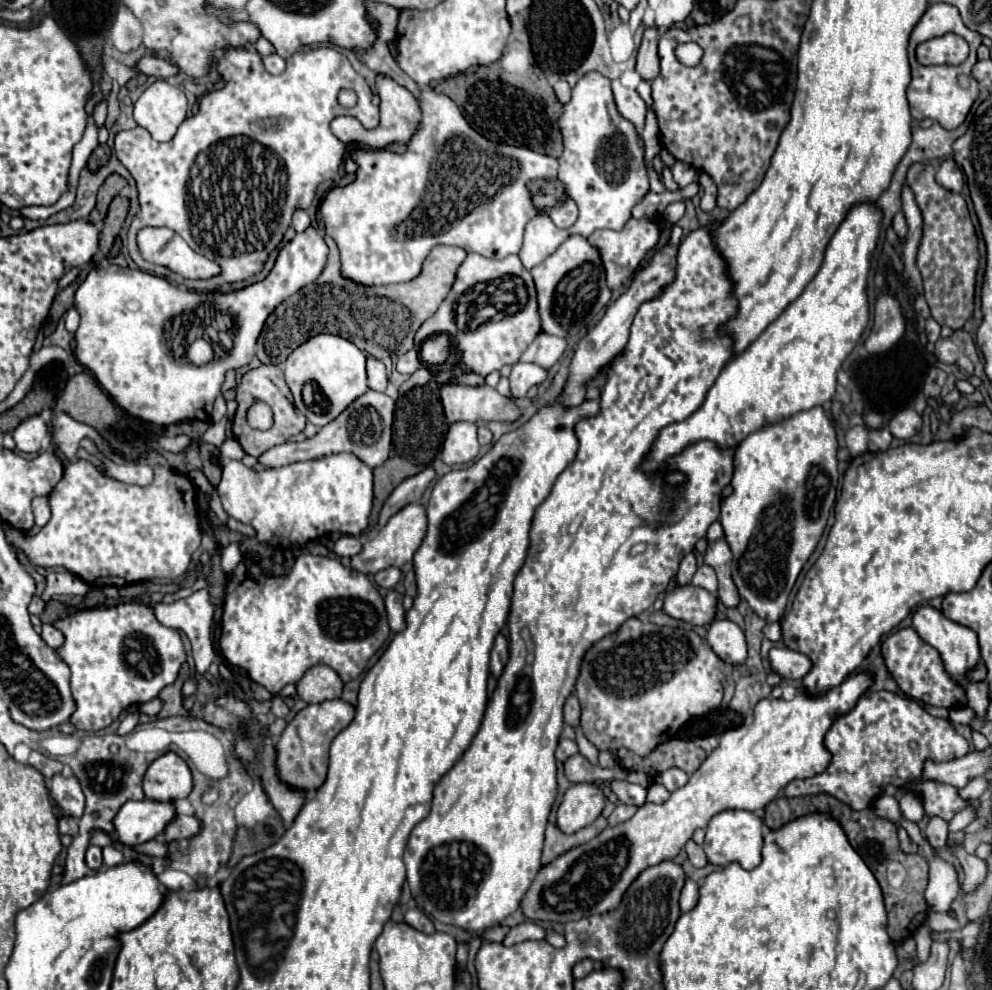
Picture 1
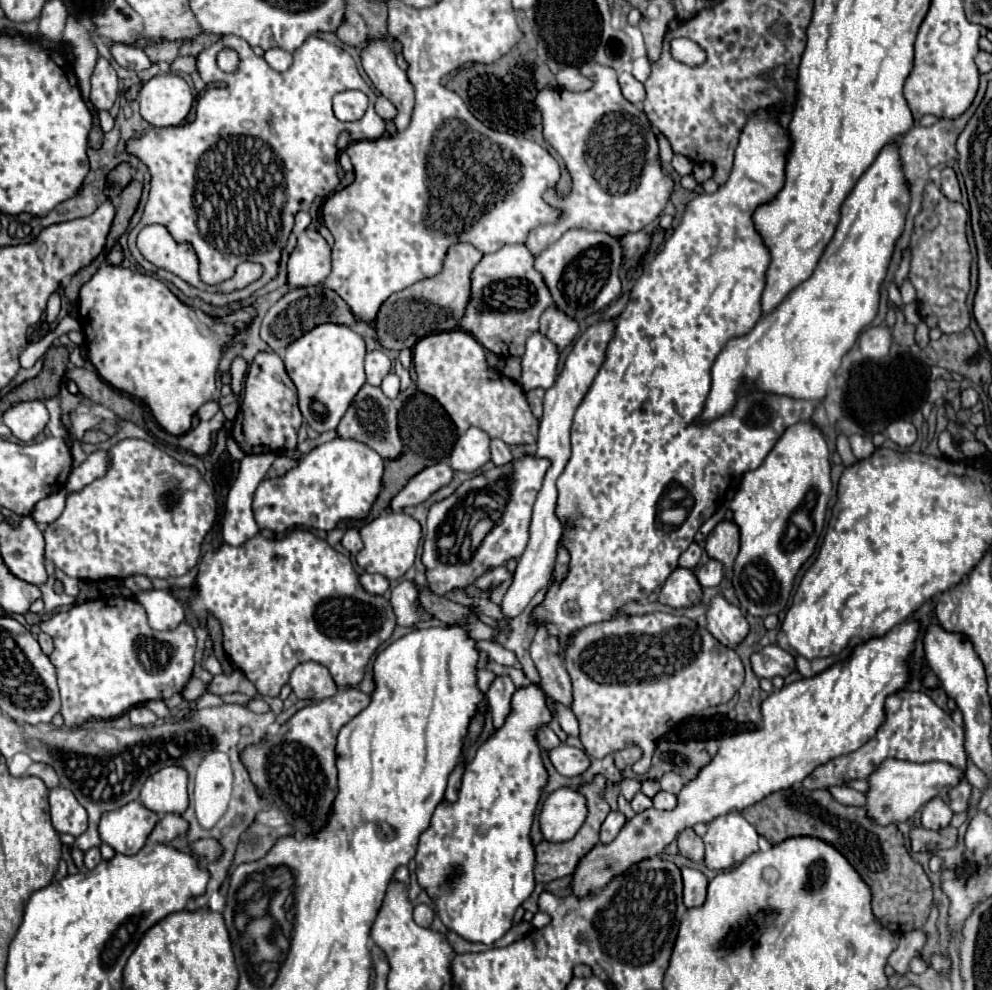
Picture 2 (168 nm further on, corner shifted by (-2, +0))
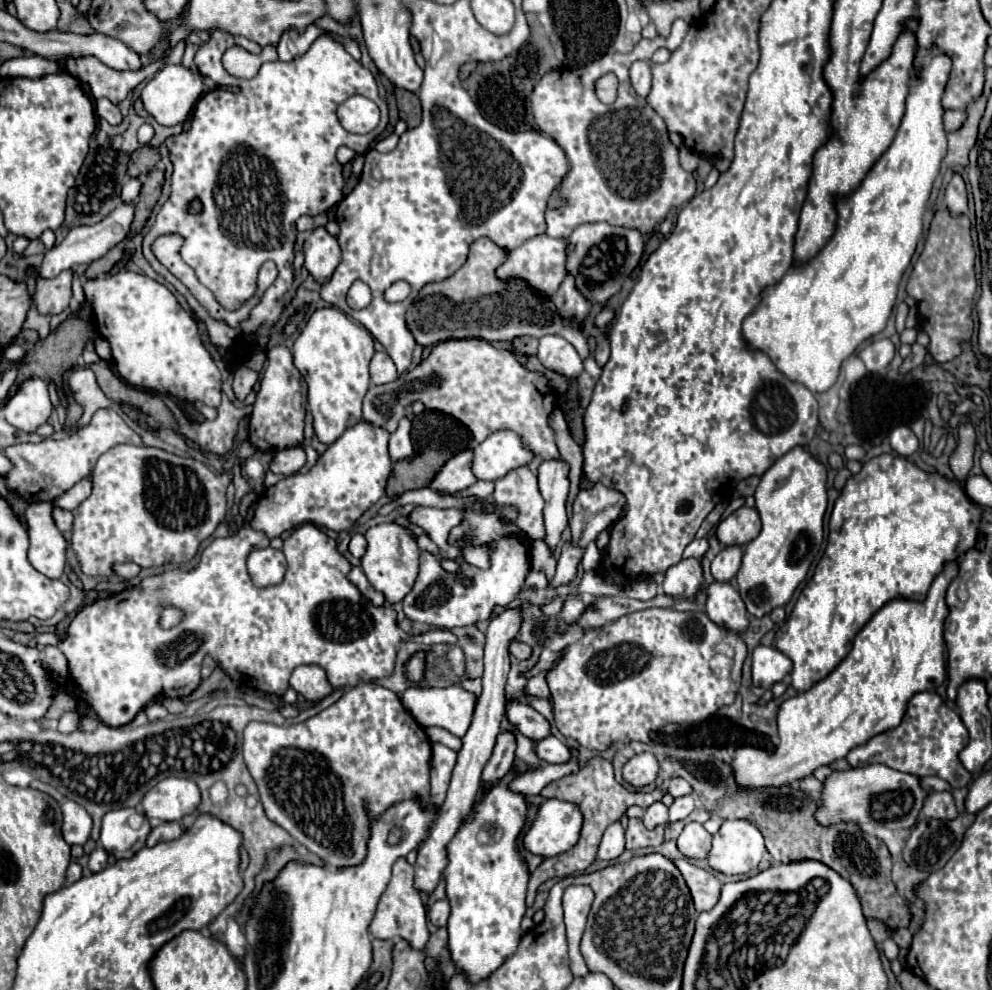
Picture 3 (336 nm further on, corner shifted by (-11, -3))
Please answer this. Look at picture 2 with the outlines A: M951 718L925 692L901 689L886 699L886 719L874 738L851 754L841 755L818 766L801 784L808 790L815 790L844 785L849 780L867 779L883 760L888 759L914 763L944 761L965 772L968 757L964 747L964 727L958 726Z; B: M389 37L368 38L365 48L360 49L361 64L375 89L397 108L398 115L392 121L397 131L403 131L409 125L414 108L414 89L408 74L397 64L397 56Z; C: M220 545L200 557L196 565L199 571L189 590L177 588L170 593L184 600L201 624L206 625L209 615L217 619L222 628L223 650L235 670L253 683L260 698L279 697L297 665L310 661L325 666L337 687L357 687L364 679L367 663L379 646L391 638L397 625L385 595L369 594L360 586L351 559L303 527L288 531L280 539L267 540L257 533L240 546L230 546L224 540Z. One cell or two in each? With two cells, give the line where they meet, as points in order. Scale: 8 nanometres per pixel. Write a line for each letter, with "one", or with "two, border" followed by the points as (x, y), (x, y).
A: one
B: one
C: one

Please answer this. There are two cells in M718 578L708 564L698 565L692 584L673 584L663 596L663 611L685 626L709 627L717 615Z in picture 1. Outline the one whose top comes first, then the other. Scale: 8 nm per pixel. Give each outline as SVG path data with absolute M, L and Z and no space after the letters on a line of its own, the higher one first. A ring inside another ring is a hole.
M704 562L699 563L695 575L692 578L692 586L704 588L710 594L716 595L718 592L718 578L715 575L715 570Z
M673 584L663 599L665 614L680 621L681 625L709 627L710 622L718 618L718 597L704 588L692 584L686 586Z

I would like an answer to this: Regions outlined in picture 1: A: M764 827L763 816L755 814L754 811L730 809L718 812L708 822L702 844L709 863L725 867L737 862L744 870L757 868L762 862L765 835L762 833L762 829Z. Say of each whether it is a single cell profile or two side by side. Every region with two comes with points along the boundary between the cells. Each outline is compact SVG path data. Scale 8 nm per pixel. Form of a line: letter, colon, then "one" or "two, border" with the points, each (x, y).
A: one

